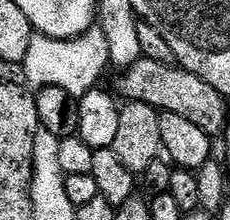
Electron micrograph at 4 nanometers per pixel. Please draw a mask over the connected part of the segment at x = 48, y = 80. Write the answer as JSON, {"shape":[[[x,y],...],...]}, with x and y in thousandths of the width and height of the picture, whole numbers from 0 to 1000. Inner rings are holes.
{"shape":[[[409,123],[361,168],[313,168],[278,186],[235,168],[148,159],[126,177],[117,250],[100,309],[130,386],[165,409],[204,395],[274,395],[274,414],[313,423],[348,450],[370,423],[426,400],[430,364],[478,309],[465,173],[439,127]]]}

